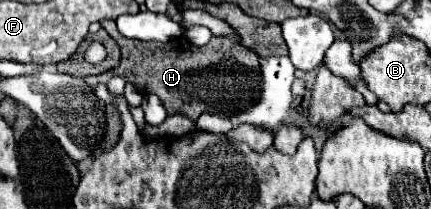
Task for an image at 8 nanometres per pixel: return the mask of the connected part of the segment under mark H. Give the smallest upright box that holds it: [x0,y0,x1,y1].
[85,20,261,120]

